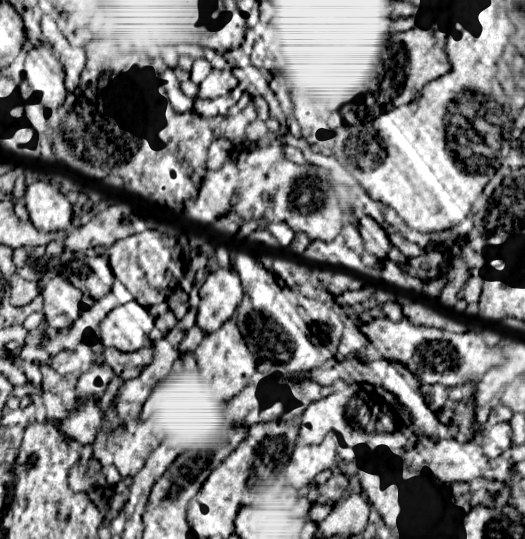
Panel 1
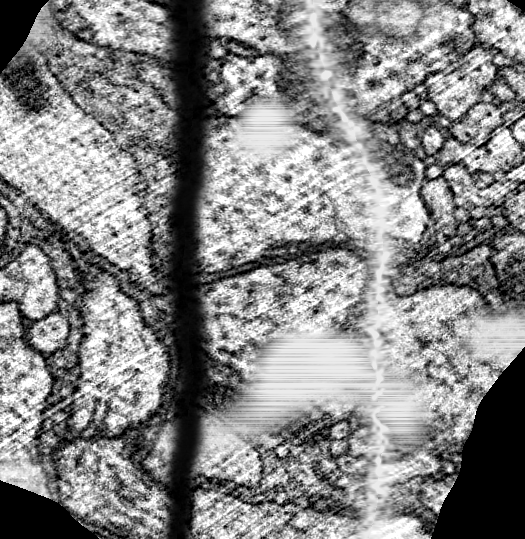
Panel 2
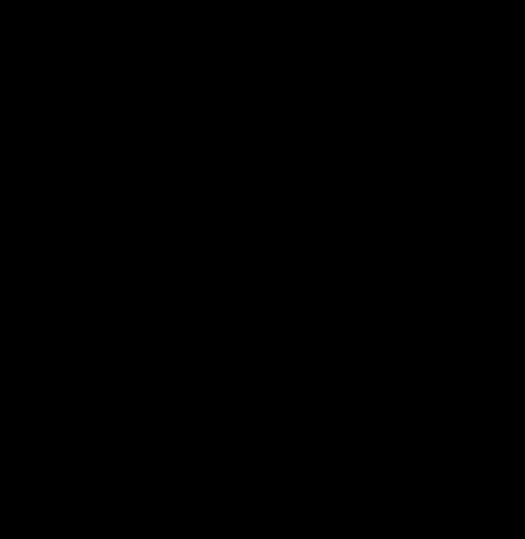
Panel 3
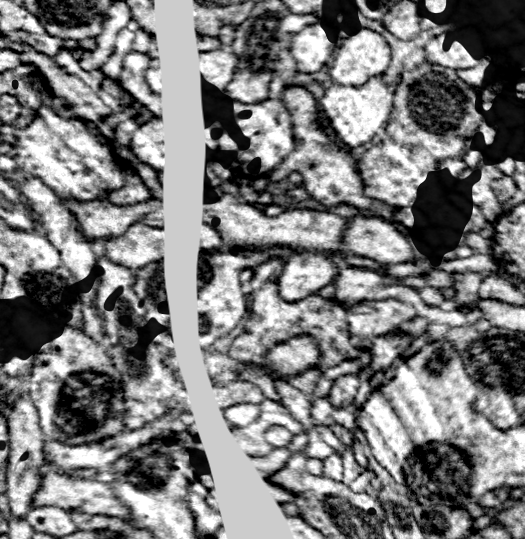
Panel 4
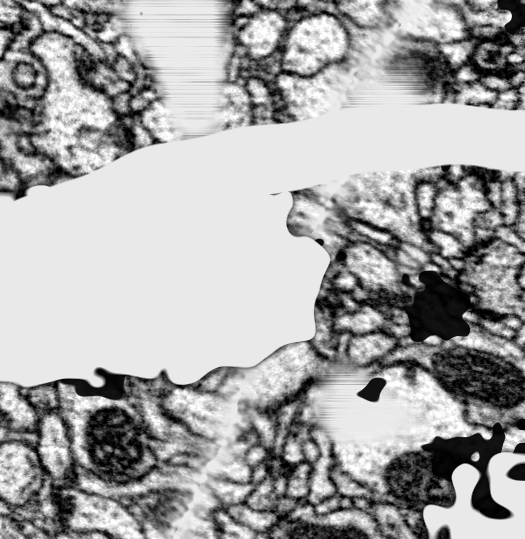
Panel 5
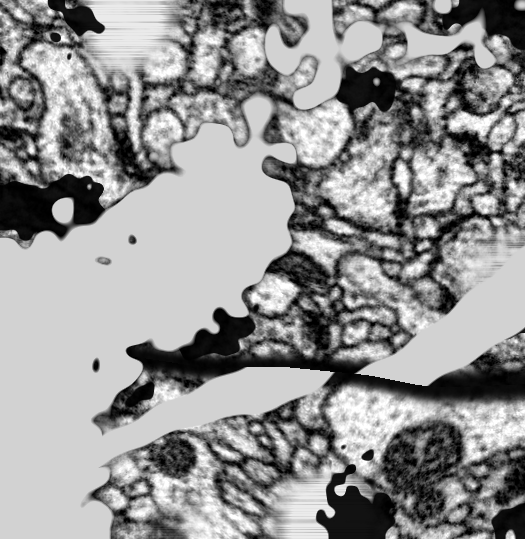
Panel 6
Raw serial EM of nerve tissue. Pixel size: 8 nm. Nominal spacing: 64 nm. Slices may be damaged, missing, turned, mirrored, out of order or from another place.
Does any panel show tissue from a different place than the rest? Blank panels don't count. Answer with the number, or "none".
2

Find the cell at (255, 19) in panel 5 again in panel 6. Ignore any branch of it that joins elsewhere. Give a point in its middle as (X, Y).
(252, 51)

